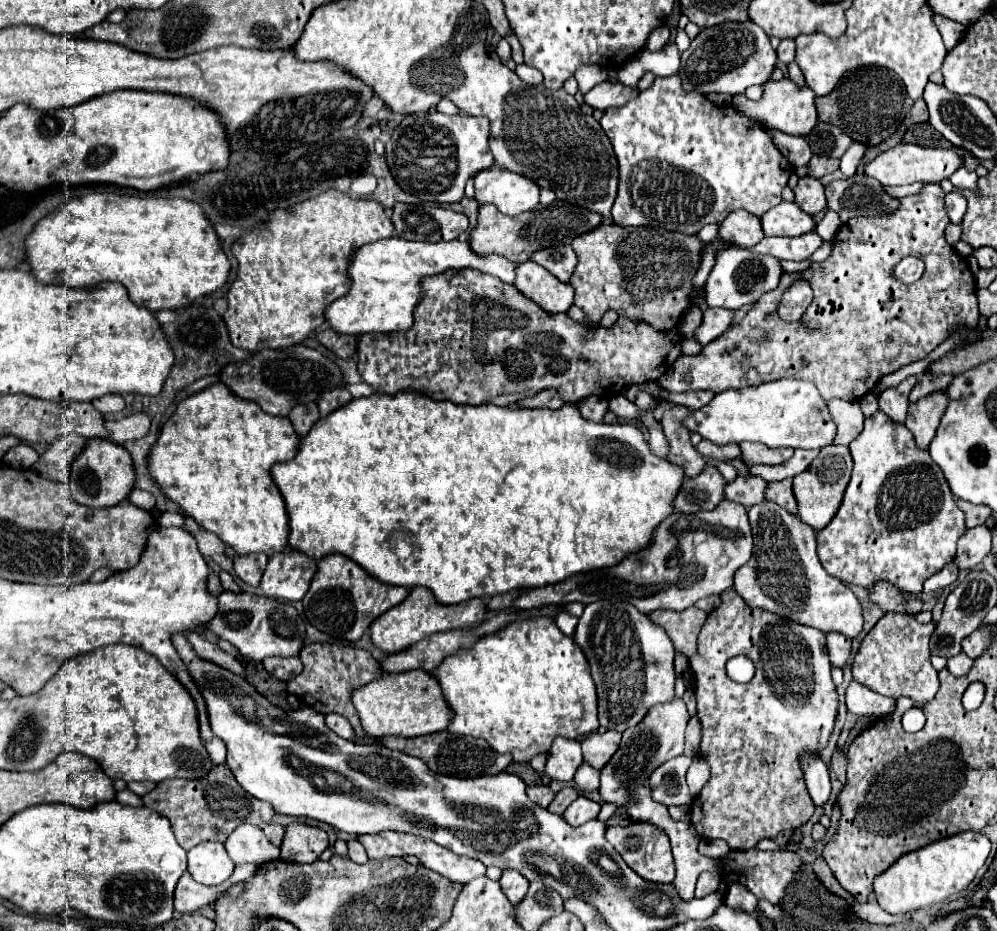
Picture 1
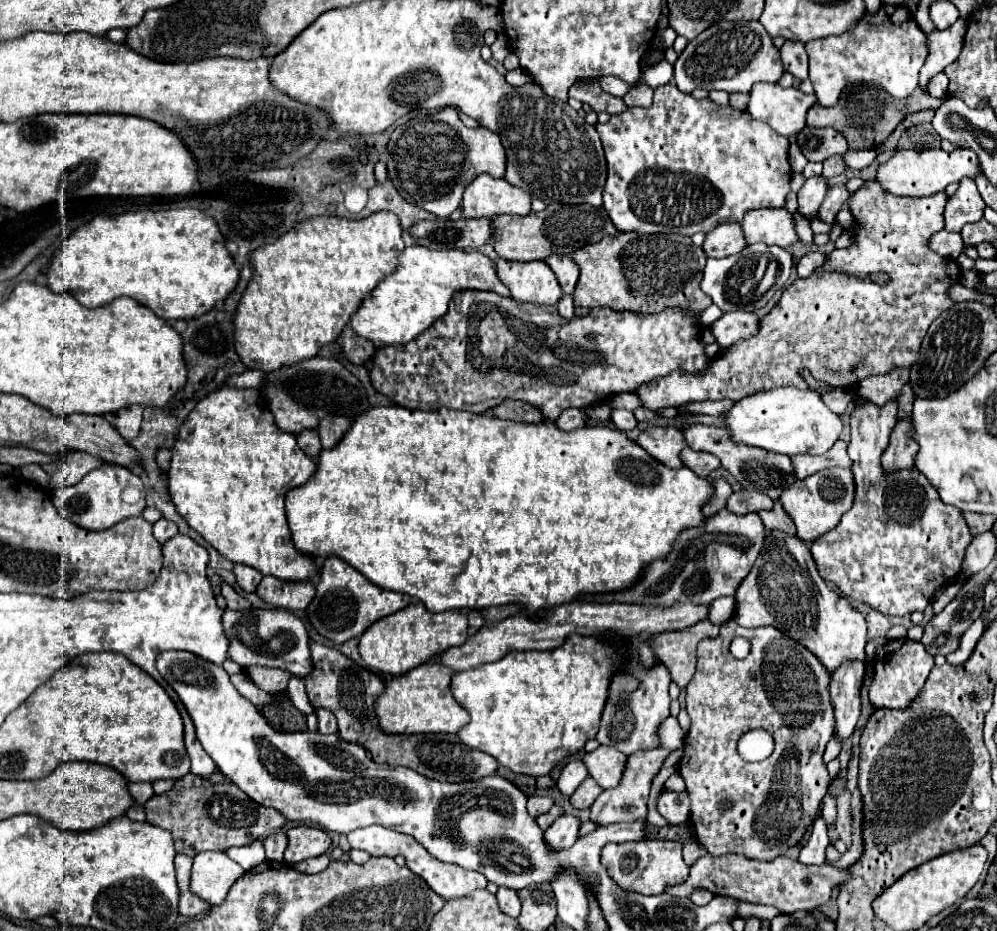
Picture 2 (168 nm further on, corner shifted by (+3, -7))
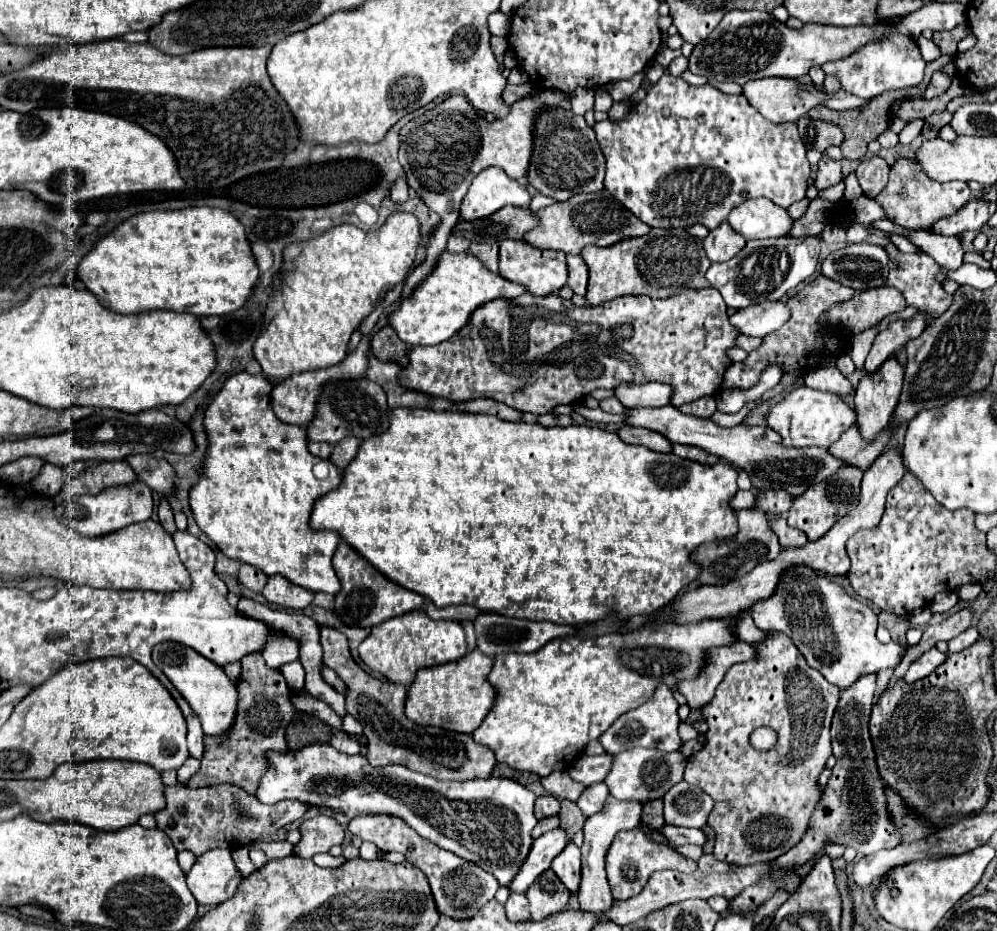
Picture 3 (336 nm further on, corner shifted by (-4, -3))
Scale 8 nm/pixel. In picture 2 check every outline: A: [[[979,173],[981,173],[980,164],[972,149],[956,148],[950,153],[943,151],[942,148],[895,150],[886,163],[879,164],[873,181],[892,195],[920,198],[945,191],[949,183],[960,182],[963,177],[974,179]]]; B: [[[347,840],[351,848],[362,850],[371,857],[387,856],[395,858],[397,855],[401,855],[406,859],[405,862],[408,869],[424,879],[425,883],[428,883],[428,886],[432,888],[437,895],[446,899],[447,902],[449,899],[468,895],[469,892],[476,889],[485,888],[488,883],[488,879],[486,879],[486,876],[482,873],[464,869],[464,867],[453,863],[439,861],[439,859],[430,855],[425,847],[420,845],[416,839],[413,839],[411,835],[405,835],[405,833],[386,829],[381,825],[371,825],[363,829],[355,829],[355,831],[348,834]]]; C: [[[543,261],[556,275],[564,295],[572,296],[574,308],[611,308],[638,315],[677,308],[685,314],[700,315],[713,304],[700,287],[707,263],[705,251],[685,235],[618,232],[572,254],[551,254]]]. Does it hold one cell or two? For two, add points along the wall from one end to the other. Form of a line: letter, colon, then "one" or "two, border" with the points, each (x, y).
A: one
B: one
C: two, border (571, 254), (570, 256), (578, 268), (578, 278), (571, 293), (572, 295)

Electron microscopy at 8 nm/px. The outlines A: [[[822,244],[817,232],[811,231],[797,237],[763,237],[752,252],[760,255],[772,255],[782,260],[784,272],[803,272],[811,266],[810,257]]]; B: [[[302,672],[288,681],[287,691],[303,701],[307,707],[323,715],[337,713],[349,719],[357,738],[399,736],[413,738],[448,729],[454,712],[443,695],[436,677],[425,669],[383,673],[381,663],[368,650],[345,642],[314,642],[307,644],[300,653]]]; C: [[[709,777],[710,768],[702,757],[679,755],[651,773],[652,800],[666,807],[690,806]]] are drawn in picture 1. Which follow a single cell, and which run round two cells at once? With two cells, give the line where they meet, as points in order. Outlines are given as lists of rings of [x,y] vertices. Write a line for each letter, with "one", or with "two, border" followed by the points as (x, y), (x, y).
A: two, border (809, 259), (795, 260), (782, 260)
B: two, border (383, 673), (360, 685), (351, 693), (351, 702), (362, 728), (368, 734)
C: two, border (692, 759), (686, 769), (685, 781), (693, 797)

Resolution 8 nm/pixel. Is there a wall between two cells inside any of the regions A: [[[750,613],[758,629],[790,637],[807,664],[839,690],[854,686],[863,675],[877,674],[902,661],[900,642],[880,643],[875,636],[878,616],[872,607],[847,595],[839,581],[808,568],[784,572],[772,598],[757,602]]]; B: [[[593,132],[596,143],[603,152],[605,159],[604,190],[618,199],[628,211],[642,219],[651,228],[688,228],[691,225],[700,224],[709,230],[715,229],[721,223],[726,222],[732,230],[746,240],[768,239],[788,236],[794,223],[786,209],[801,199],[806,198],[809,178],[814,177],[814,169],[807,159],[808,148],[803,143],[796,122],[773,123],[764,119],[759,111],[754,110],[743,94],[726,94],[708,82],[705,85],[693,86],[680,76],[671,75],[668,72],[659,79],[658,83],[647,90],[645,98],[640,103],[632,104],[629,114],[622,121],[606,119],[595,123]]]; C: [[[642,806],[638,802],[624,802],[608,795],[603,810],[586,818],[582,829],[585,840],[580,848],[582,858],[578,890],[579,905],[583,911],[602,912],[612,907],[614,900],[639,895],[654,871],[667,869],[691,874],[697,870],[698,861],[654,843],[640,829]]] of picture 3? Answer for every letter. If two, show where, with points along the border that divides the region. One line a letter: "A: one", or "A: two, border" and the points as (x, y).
A: one
B: two, border (785, 209), (769, 198), (758, 196), (743, 200), (735, 206), (727, 214), (726, 221)
C: two, border (639, 828), (620, 831), (611, 840), (603, 856), (605, 876), (614, 899)

